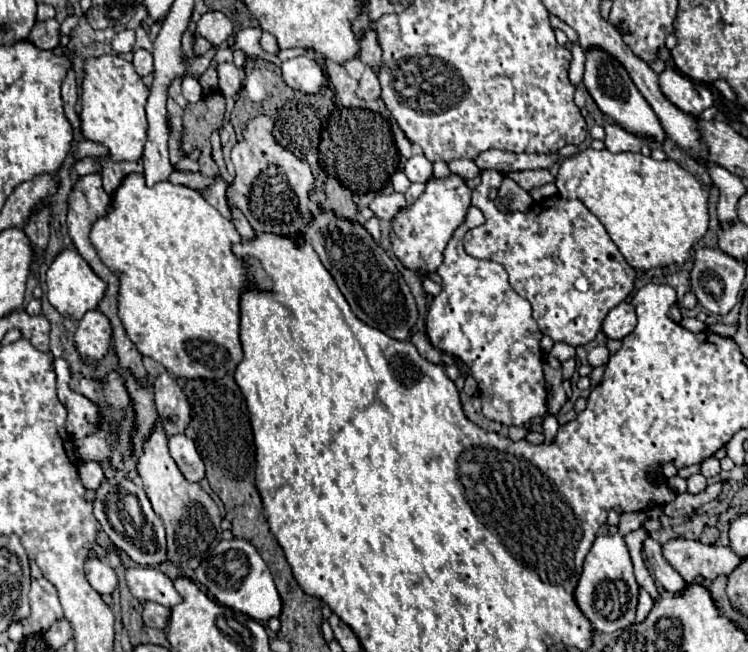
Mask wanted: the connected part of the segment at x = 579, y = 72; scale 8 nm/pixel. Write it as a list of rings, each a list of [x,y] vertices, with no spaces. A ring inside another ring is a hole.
[[[575,42],[571,54],[573,54],[573,58],[571,58],[571,64],[569,64],[569,82],[571,82],[573,86],[579,86],[579,84],[581,84],[581,78],[583,78],[583,70],[585,70],[583,48]]]

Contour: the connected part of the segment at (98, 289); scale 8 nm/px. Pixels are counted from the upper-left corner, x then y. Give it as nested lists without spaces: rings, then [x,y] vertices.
[[[65,248],[61,250],[49,270],[47,270],[47,298],[49,302],[57,308],[57,312],[65,318],[73,318],[73,320],[81,320],[81,316],[93,308],[97,308],[97,304],[101,302],[101,296],[105,294],[105,282],[89,268],[89,264],[79,256],[77,250]]]

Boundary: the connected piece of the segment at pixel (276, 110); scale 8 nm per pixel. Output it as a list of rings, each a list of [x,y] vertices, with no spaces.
[[[249,56],[245,60],[245,80],[243,80],[241,90],[239,90],[239,102],[235,102],[235,108],[231,112],[231,124],[235,128],[237,140],[241,140],[243,138],[243,130],[245,130],[243,126],[251,118],[259,116],[259,114],[265,114],[265,116],[273,118],[273,122],[275,122],[273,136],[275,136],[277,144],[281,144],[283,148],[291,150],[297,158],[305,160],[318,179],[315,194],[310,195],[310,200],[314,202],[315,199],[324,199],[320,200],[319,205],[325,209],[325,201],[327,199],[327,206],[333,212],[337,212],[337,216],[343,216],[347,220],[355,220],[357,206],[353,202],[353,194],[345,186],[341,186],[335,178],[327,176],[321,164],[319,164],[319,150],[317,150],[317,146],[319,146],[319,134],[321,134],[323,120],[329,116],[329,112],[333,108],[335,108],[335,104],[333,104],[333,92],[331,92],[329,86],[323,86],[317,94],[295,92],[295,90],[291,90],[281,80],[277,64],[267,62],[263,58],[251,58]]]

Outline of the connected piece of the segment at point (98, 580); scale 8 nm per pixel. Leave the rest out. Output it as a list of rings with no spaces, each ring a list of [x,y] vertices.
[[[97,558],[85,562],[85,576],[99,594],[111,594],[117,588],[115,570]]]

